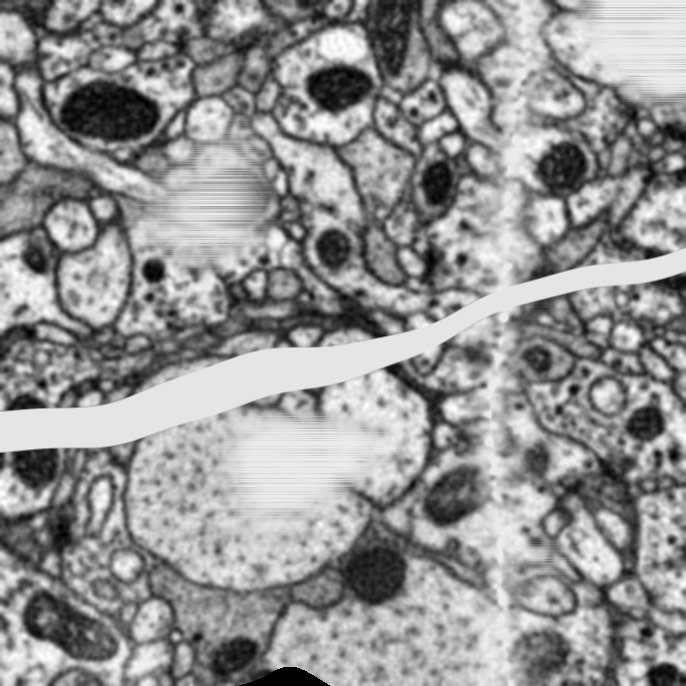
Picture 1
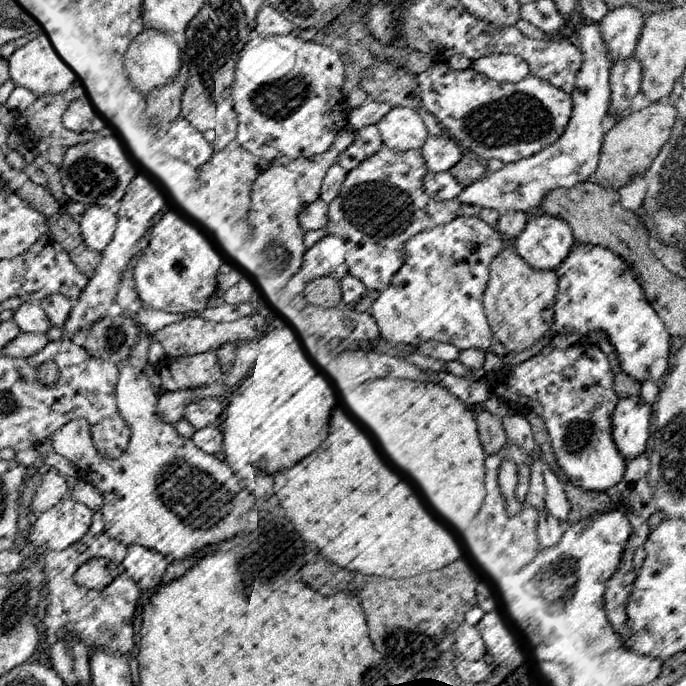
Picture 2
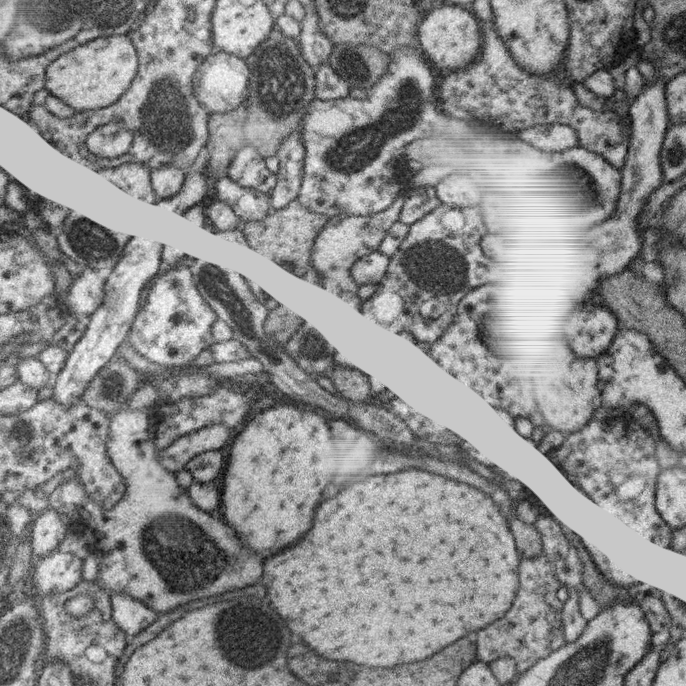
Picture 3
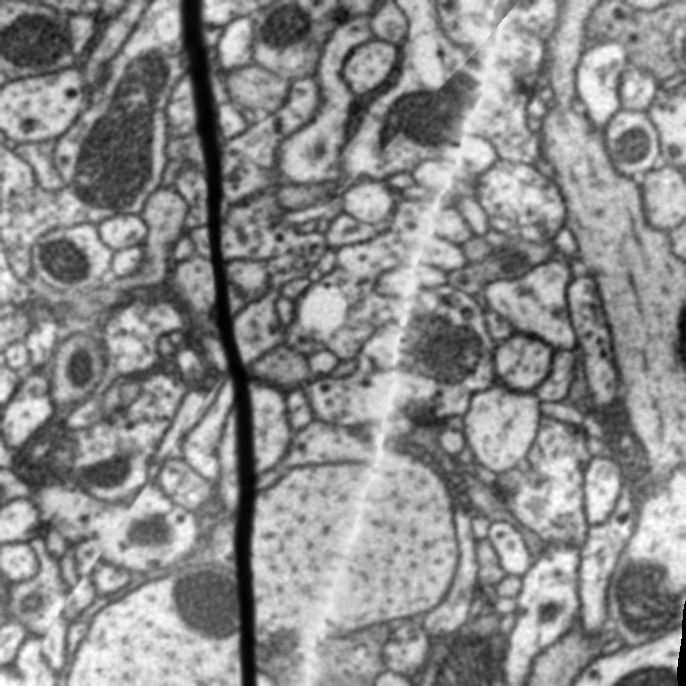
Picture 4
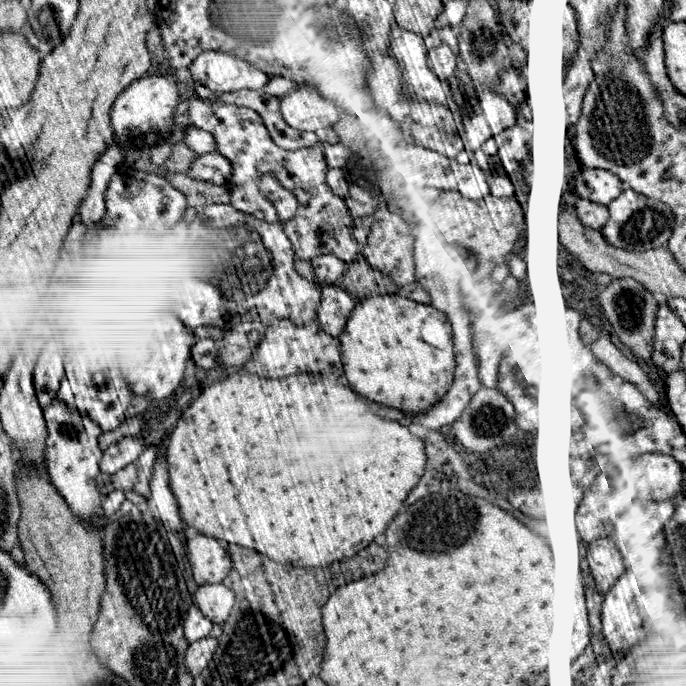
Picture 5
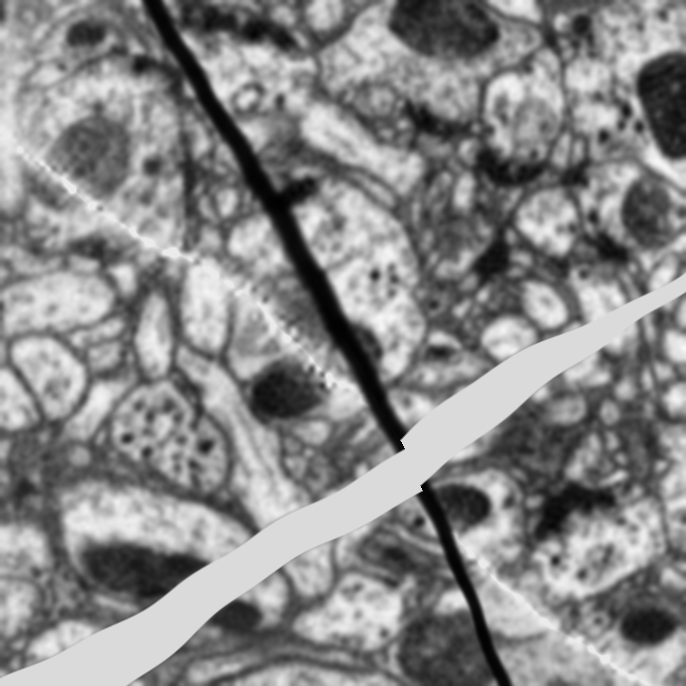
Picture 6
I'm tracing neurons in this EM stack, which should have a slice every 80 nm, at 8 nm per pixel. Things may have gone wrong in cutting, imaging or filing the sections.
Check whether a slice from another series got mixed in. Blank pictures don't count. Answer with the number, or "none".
6

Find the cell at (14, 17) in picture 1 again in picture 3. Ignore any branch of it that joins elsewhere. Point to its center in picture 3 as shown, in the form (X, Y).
(683, 94)

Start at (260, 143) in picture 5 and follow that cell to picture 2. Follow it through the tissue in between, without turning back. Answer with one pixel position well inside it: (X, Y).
(383, 206)

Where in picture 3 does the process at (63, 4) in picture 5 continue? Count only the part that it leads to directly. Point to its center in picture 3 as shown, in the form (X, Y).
(681, 149)

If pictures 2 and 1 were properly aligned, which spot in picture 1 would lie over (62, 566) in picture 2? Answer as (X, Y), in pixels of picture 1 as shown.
(585, 591)

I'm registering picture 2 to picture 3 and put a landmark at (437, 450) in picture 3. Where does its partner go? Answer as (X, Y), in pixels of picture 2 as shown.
(408, 353)

